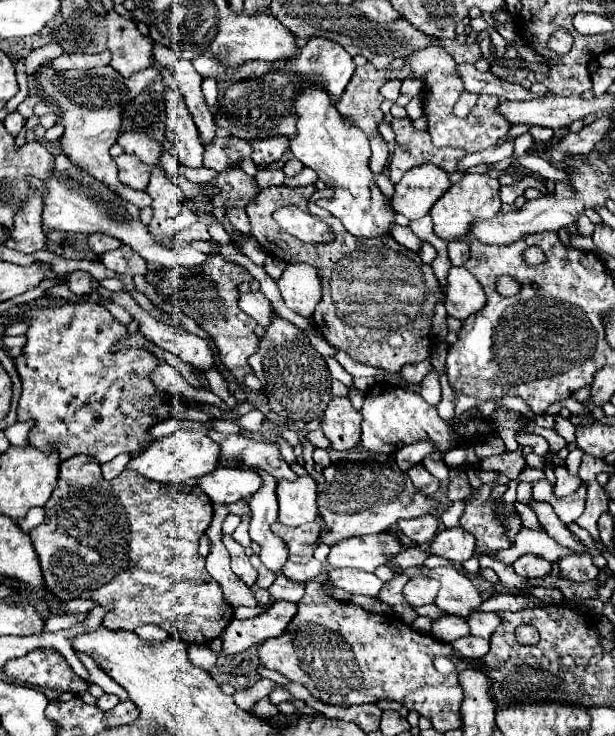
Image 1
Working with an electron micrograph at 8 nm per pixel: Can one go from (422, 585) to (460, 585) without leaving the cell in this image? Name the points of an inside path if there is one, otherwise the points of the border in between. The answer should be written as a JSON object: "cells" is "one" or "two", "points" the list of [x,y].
{"cells":"two","points":[[422,575],[430,576],[431,578],[434,578],[436,581],[440,582],[440,590],[439,593],[436,595],[435,603]]}

